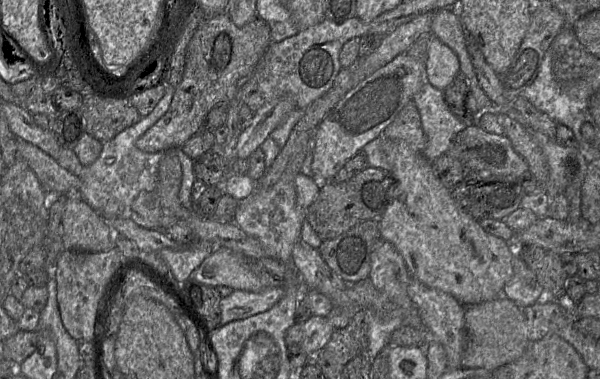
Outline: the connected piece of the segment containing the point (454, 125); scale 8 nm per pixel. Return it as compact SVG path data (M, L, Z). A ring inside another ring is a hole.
M429 82L423 84L414 95L413 101L419 111L426 136L426 146L422 154L432 162L448 151L454 137L469 123L451 112L443 91Z

